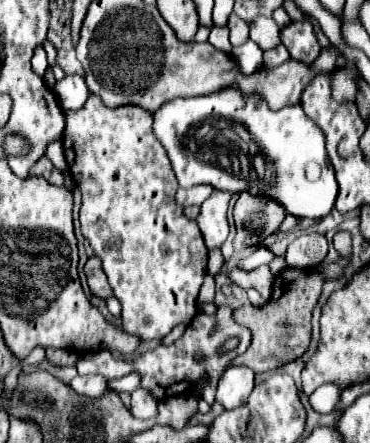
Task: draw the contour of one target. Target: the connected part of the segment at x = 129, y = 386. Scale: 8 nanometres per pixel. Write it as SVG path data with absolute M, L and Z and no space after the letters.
M131 373L121 379L108 381L108 387L116 393L132 393L137 388L140 388L141 377L139 374Z

